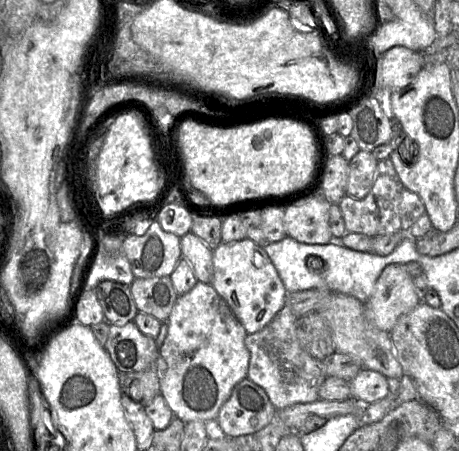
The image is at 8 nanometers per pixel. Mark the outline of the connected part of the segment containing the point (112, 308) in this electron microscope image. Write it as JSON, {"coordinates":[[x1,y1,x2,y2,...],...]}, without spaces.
{"coordinates":[[104,280,98,284,95,292,104,313,104,321,110,325,125,325,133,321,139,312,128,285]]}

